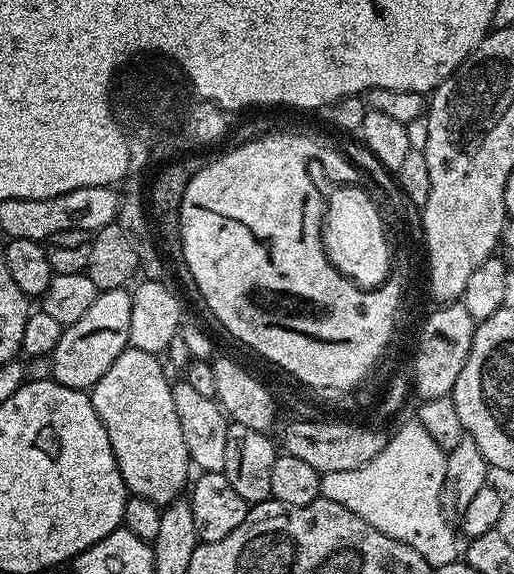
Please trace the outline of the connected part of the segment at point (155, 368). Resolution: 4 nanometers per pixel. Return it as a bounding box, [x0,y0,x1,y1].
[91,347,191,507]

